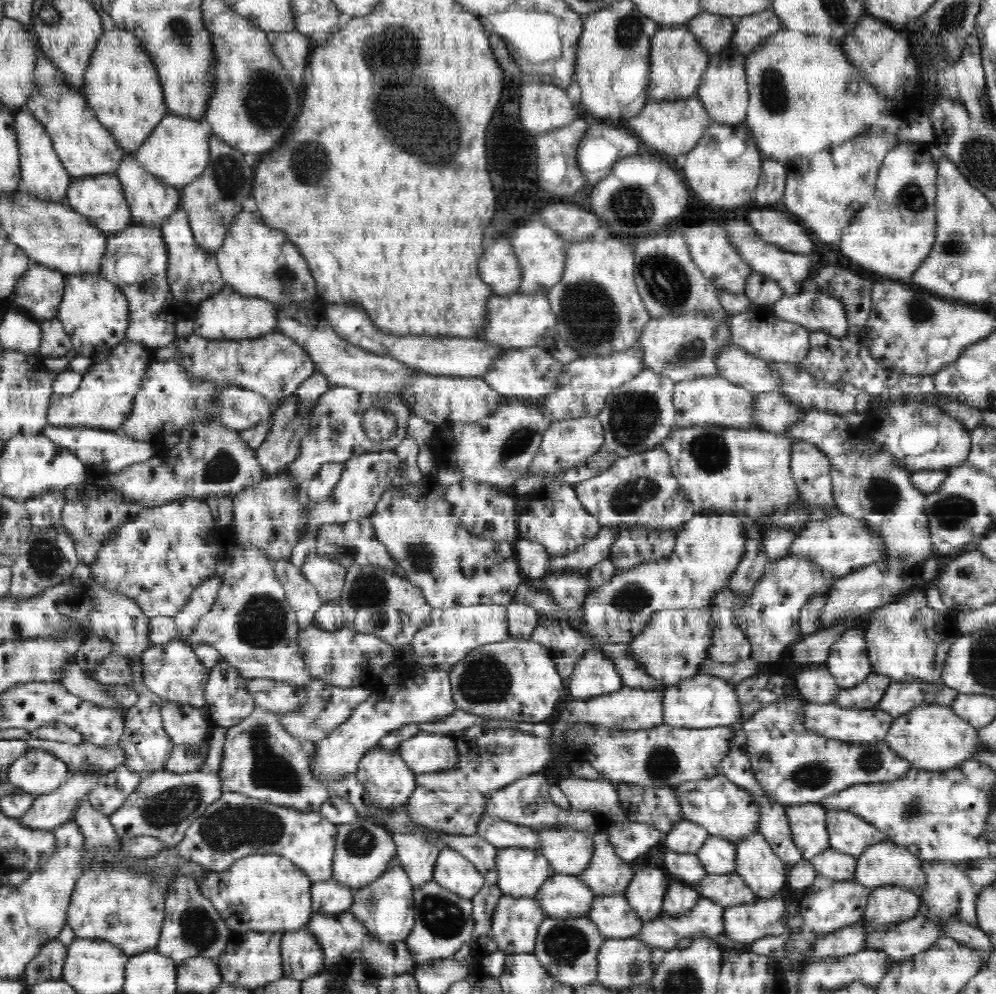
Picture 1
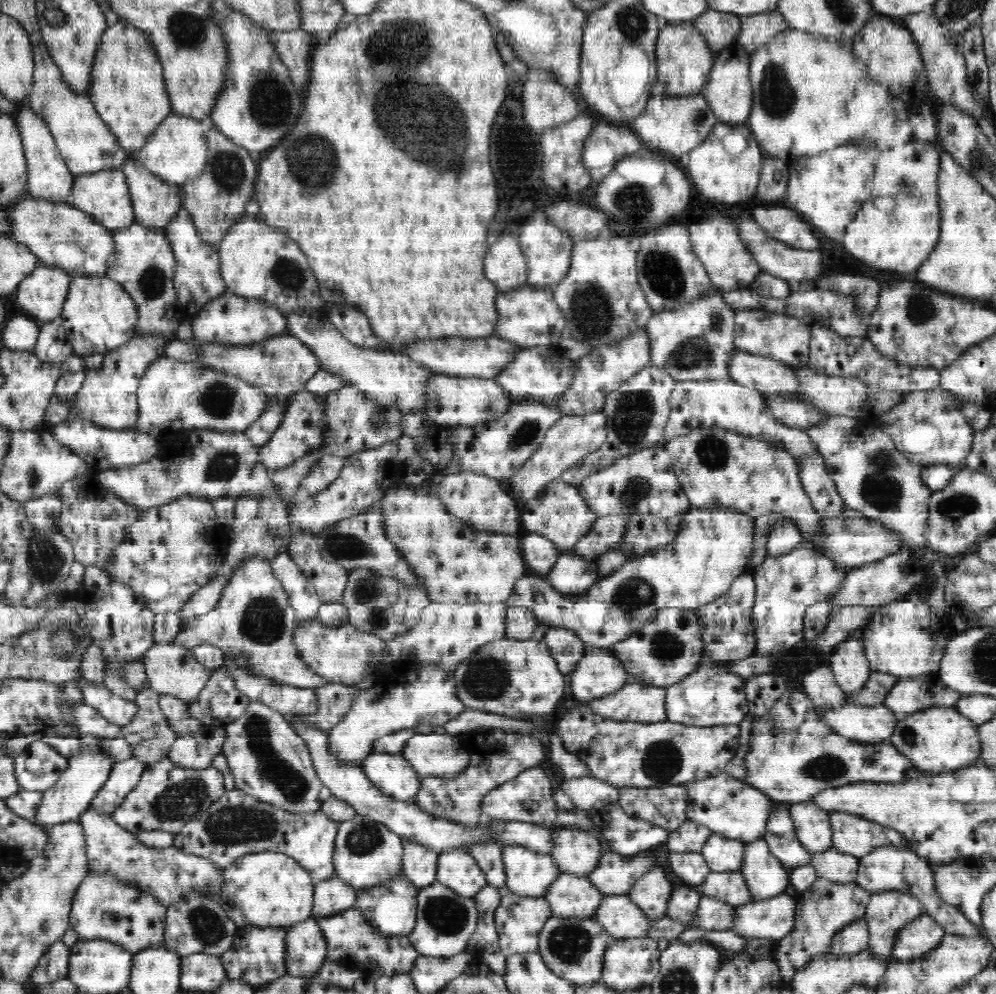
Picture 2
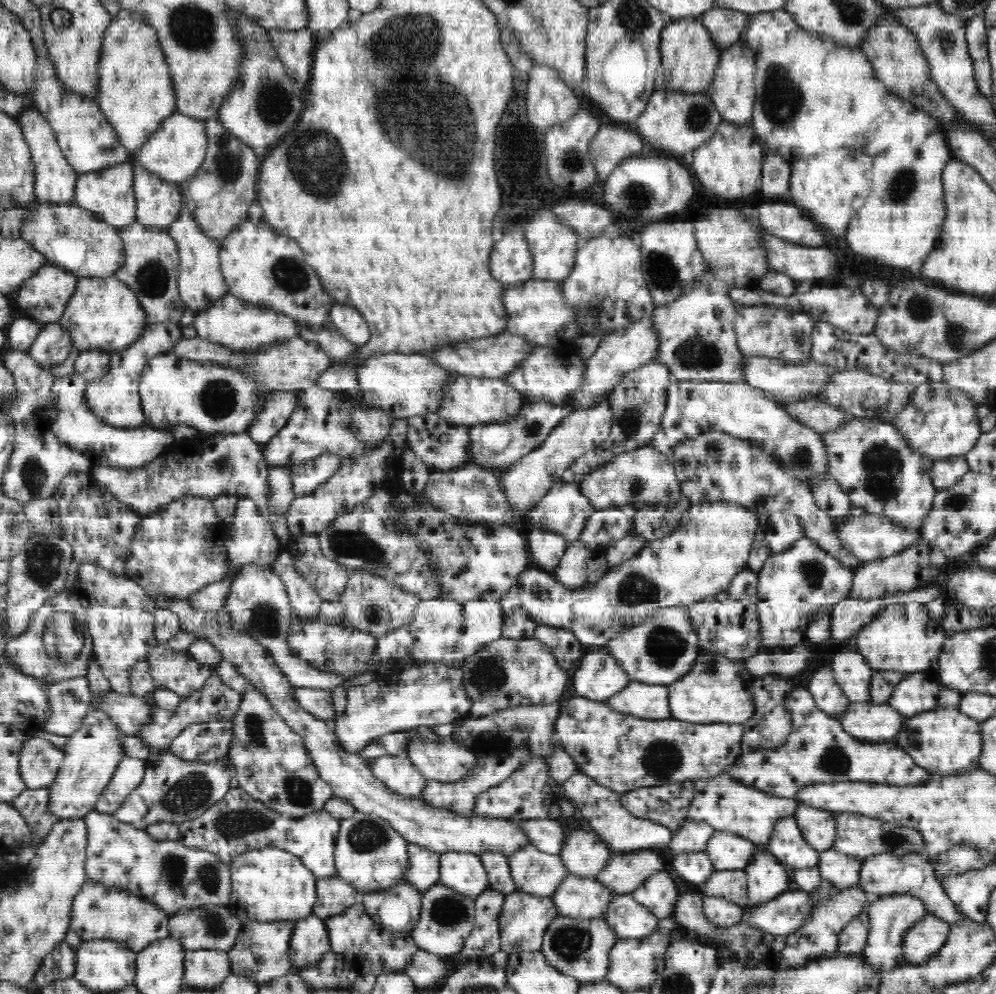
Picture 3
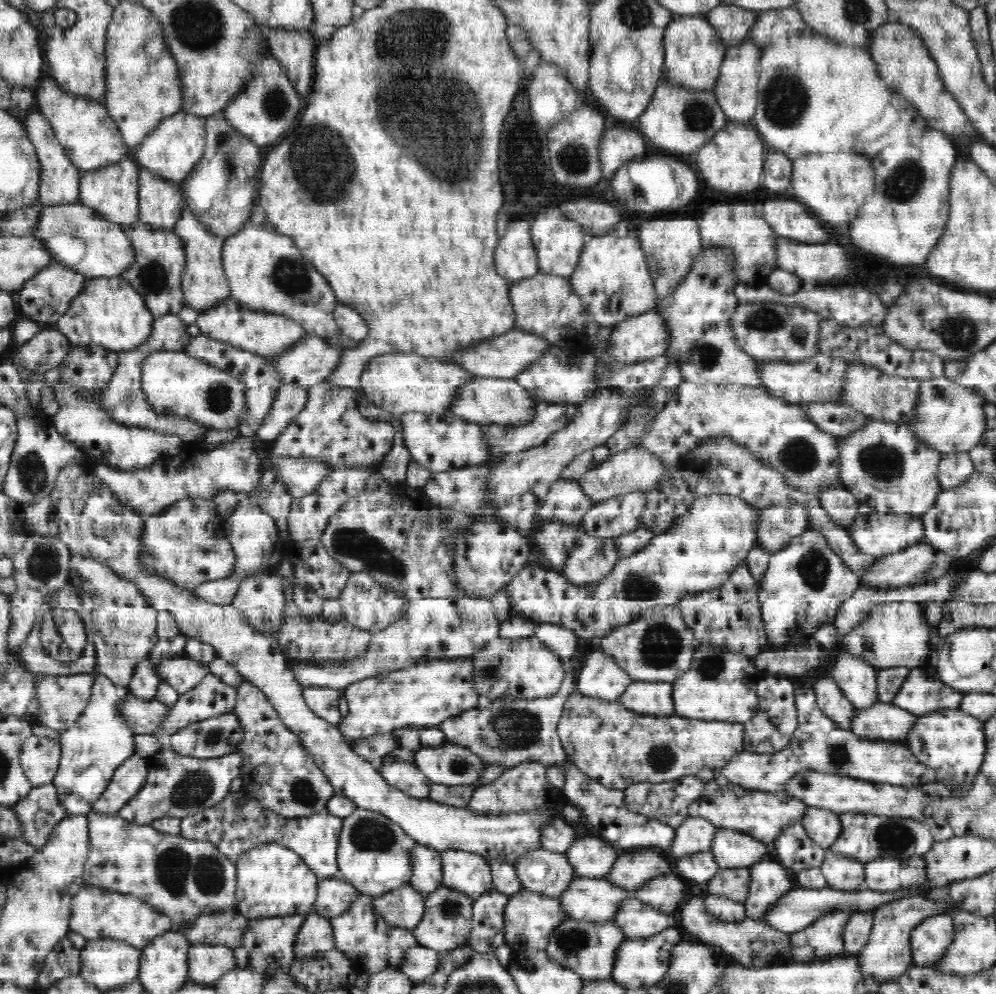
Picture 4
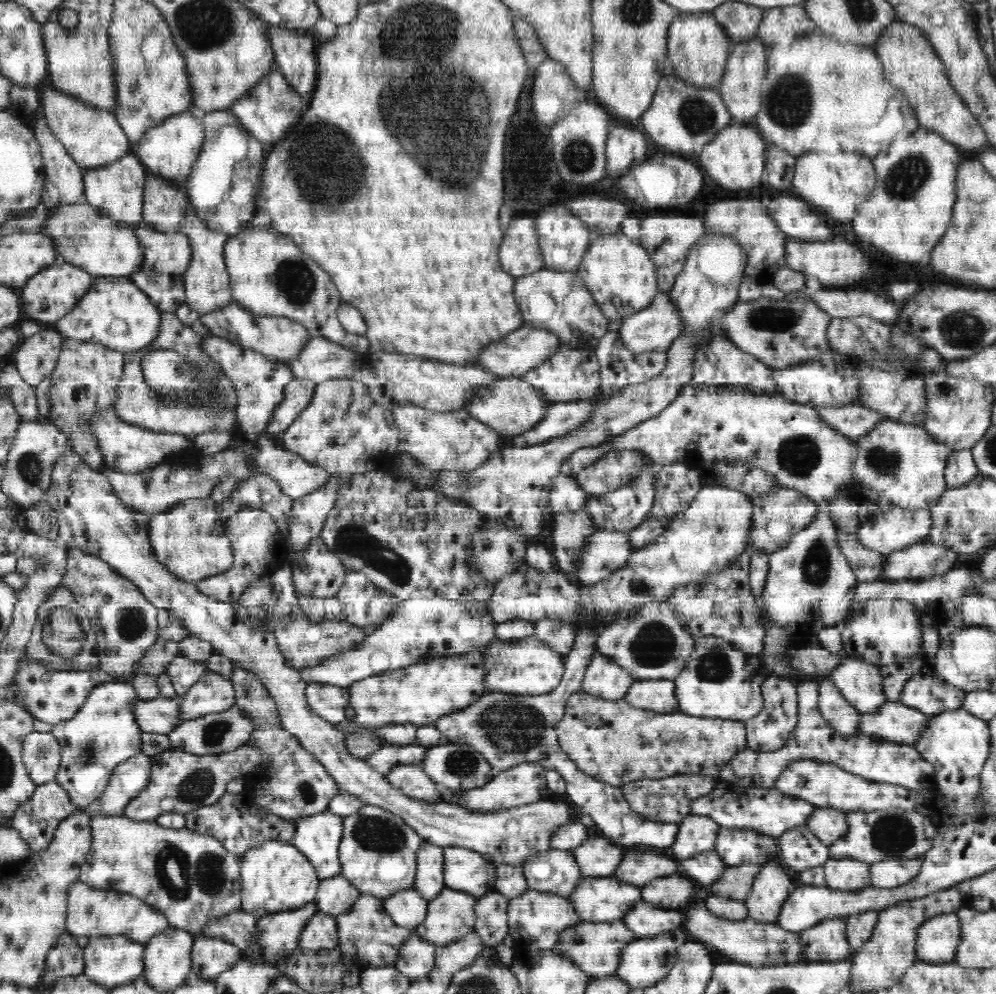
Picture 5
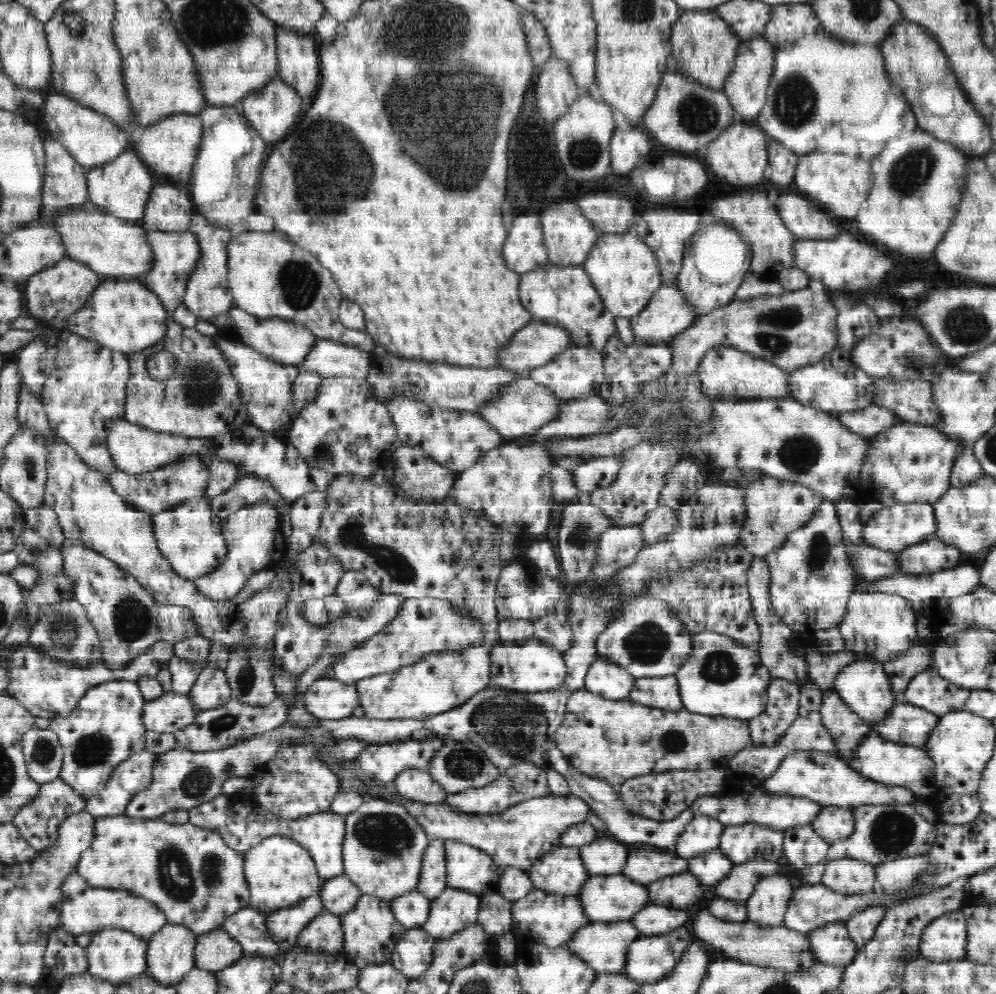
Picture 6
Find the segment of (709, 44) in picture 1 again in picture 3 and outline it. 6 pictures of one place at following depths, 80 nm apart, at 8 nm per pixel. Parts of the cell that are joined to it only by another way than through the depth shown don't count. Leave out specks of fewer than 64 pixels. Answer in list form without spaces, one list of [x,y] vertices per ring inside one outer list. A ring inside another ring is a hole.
[[[718,7],[703,12],[699,18],[718,50],[726,50],[741,42],[748,24],[752,22],[752,15],[746,12]]]

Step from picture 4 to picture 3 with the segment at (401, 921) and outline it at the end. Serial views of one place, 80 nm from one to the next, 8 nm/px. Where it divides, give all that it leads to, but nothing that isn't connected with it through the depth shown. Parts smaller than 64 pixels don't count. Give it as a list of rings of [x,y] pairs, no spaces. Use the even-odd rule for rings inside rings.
[[[407,881],[380,892],[361,894],[359,899],[368,917],[392,933],[411,933],[422,912],[422,893]]]

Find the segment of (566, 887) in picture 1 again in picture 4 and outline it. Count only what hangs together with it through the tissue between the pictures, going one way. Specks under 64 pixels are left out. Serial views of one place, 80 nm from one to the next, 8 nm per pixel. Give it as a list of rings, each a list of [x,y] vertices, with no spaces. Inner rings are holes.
[[[576,876],[566,892],[560,896],[562,907],[570,918],[584,922],[613,921],[620,905],[630,898],[626,891],[604,877]]]

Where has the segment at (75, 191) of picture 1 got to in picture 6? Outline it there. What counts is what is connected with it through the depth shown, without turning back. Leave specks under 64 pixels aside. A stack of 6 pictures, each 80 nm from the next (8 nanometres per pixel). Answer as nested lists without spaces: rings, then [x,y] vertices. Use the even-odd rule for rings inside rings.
[[[126,151],[110,162],[87,170],[89,204],[100,212],[126,221],[140,222],[144,216],[148,197],[152,194],[155,177],[135,151]]]

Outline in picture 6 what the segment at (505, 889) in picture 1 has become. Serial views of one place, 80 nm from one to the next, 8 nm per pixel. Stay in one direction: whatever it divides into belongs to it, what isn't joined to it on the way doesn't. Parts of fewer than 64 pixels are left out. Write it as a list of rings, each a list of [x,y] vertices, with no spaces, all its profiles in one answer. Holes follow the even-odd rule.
[[[560,846],[556,850],[544,853],[527,871],[534,888],[548,893],[560,893],[563,896],[578,896],[581,887],[590,876],[579,855],[579,847]]]

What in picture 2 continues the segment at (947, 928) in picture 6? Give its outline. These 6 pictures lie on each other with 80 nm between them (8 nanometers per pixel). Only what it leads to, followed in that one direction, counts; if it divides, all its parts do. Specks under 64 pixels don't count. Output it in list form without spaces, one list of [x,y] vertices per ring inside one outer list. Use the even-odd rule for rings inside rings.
[[[922,915],[896,934],[894,962],[924,958],[943,942],[946,932],[930,916]]]

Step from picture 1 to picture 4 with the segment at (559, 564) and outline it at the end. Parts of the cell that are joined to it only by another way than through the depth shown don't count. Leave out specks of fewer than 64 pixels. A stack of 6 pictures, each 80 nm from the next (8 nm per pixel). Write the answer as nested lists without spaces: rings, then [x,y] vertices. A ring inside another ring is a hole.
[[[628,492],[593,504],[584,514],[584,535],[596,538],[618,538],[641,527],[640,517],[646,508],[648,493]]]

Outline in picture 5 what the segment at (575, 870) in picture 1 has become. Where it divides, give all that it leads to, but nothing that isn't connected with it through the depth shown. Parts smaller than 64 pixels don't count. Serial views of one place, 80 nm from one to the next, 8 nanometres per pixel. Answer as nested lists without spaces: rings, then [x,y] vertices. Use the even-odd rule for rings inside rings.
[[[590,837],[572,851],[582,877],[611,876],[624,858],[624,848],[605,838]]]

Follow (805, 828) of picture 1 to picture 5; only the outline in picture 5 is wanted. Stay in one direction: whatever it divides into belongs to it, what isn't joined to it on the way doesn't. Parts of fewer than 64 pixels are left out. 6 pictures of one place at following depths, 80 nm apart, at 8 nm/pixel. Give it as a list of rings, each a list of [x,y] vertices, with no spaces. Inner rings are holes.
[[[816,807],[805,824],[826,846],[842,838],[848,830],[845,811]]]

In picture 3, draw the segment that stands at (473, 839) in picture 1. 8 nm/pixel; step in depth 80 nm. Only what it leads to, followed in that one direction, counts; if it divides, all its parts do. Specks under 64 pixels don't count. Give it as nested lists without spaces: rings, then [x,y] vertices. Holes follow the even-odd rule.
[[[496,851],[478,854],[490,880],[489,887],[505,895],[516,892],[507,856]]]

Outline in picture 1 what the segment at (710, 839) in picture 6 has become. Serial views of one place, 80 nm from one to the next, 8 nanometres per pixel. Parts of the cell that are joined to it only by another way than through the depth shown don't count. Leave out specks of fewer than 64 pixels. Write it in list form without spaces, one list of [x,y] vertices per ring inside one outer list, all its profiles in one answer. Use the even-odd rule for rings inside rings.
[[[682,819],[667,831],[664,844],[667,850],[680,854],[694,854],[698,852],[698,849],[710,835],[703,826]]]

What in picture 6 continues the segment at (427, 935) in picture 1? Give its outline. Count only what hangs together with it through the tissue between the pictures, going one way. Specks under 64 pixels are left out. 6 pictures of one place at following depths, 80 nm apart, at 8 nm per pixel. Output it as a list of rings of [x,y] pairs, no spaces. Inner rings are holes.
[[[447,888],[444,893],[432,901],[430,916],[421,927],[430,937],[438,939],[450,939],[454,934],[460,933],[466,926],[477,922],[478,910],[480,910],[481,898],[477,894],[461,889]]]

